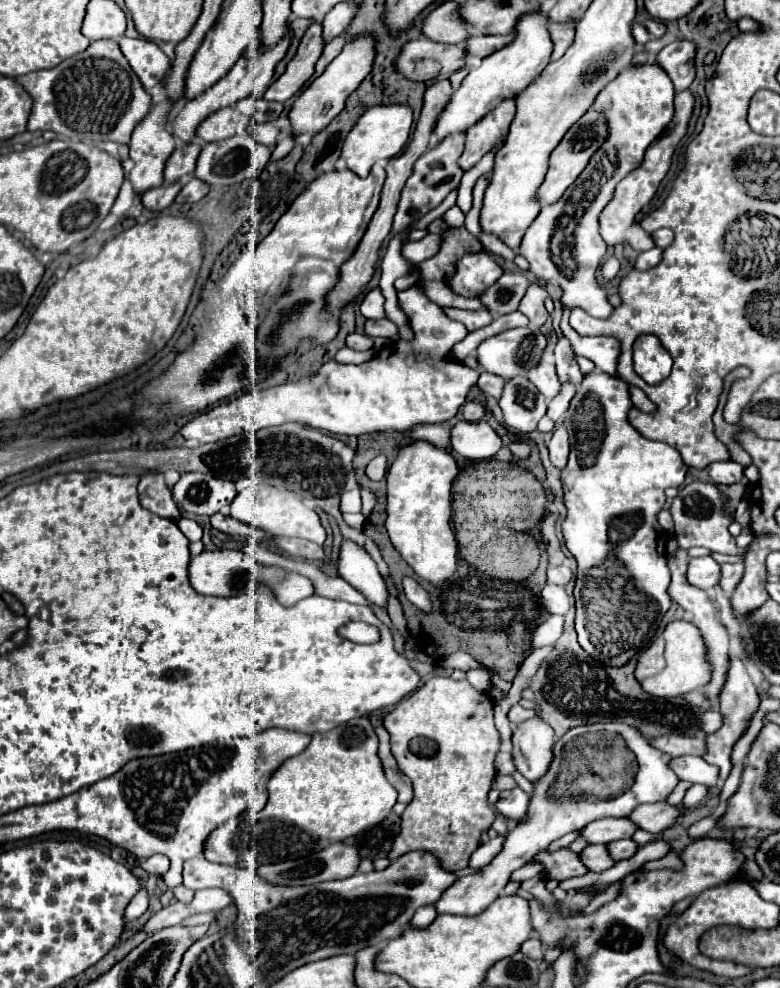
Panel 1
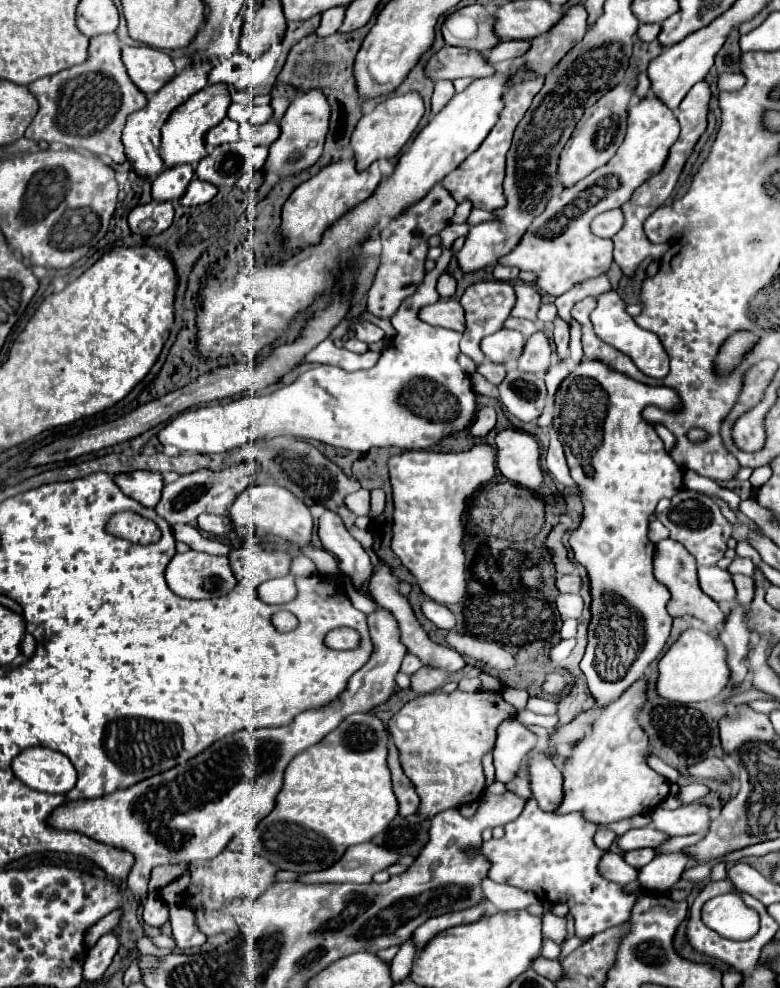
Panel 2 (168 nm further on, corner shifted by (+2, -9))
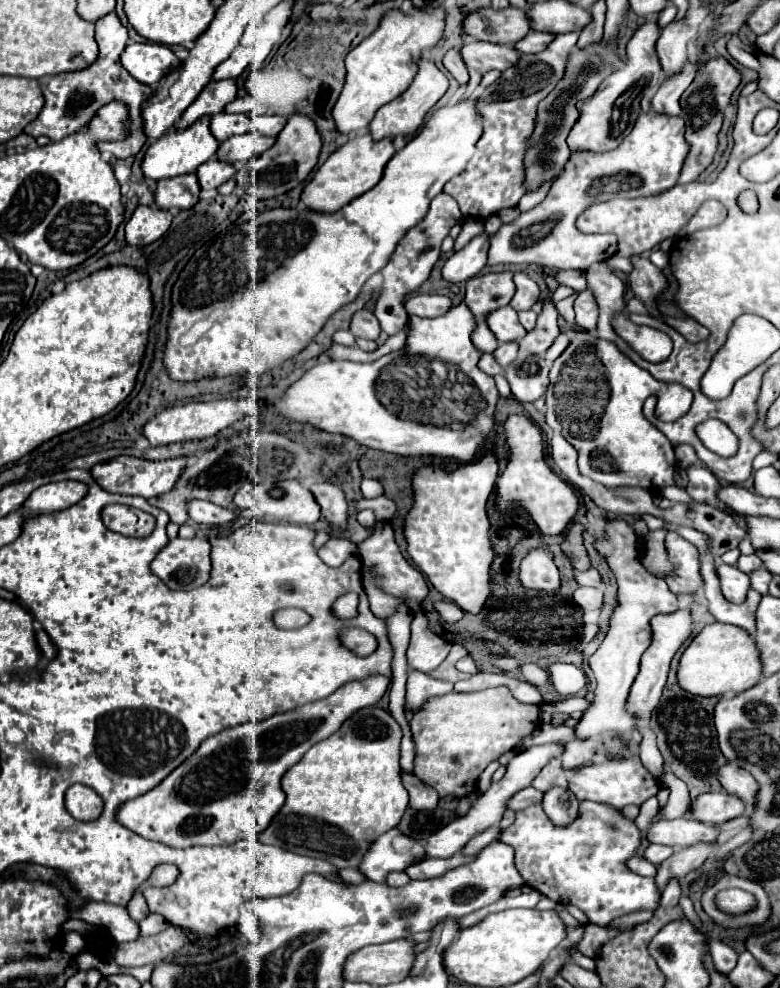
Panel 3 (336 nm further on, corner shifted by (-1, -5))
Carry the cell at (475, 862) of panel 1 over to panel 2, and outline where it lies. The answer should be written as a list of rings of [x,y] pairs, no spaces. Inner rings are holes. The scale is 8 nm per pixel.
[[[528,799],[522,815],[504,829],[506,835],[502,839],[484,843],[484,855],[492,861],[492,869],[488,873],[492,881],[530,891],[542,903],[568,903],[570,915],[576,913],[572,915],[576,921],[576,935],[584,939],[630,919],[632,907],[644,889],[638,893],[626,893],[622,885],[636,881],[638,869],[630,867],[622,855],[612,851],[606,853],[608,849],[594,845],[594,833],[598,829],[596,823],[586,823],[584,815],[580,813],[546,813],[536,805],[534,799]],[[586,909],[590,909],[590,915],[584,915]]]

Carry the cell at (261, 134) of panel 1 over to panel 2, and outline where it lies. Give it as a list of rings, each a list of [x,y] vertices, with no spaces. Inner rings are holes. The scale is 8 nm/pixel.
[[[268,121],[268,123],[264,123],[264,125],[260,125],[260,127],[256,129],[254,141],[256,141],[258,145],[270,145],[270,143],[274,143],[274,141],[278,139],[278,135],[280,135],[280,127],[278,127],[276,123]]]

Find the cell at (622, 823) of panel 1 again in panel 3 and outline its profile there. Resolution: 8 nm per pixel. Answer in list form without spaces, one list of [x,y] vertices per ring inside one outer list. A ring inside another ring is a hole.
[[[673,819],[673,821],[657,821],[647,831],[649,843],[669,845],[669,847],[689,847],[699,841],[715,841],[719,835],[717,827],[707,827],[693,819]]]

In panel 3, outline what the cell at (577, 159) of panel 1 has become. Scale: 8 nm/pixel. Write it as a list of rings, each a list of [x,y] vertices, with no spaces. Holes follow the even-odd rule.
[[[647,21],[641,25],[635,35],[627,43],[627,63],[609,75],[601,85],[599,91],[579,103],[579,119],[567,137],[567,145],[571,153],[591,151],[591,153],[605,153],[615,149],[633,129],[639,113],[641,113],[641,91],[647,93],[653,87],[659,87],[659,77],[663,77],[663,69],[659,67],[659,59],[655,55],[655,41],[659,37],[657,21]]]

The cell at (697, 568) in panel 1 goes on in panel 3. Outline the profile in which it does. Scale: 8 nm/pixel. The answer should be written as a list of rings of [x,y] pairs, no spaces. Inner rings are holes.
[[[719,563],[715,571],[721,581],[721,591],[723,591],[725,599],[729,599],[731,603],[743,603],[749,587],[751,587],[749,575],[745,575],[743,571],[739,571],[737,567],[727,565],[727,563]]]

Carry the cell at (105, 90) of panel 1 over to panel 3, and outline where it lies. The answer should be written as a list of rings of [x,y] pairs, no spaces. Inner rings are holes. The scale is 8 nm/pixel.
[[[117,13],[105,15],[99,23],[95,23],[95,39],[99,43],[99,57],[95,63],[81,71],[73,73],[57,73],[57,75],[45,75],[39,79],[39,87],[45,95],[45,107],[37,115],[37,119],[25,127],[25,133],[31,137],[47,135],[51,141],[61,141],[69,135],[79,133],[89,125],[89,121],[97,115],[97,111],[111,103],[111,101],[121,101],[129,109],[129,127],[127,127],[127,137],[121,141],[111,141],[111,143],[97,143],[101,158],[109,162],[111,157],[117,159],[127,159],[139,153],[139,149],[145,145],[147,137],[143,135],[141,127],[141,103],[151,95],[149,87],[143,87],[143,83],[135,83],[127,71],[123,71],[123,65],[119,63],[119,55],[127,45],[127,29],[121,25]]]

